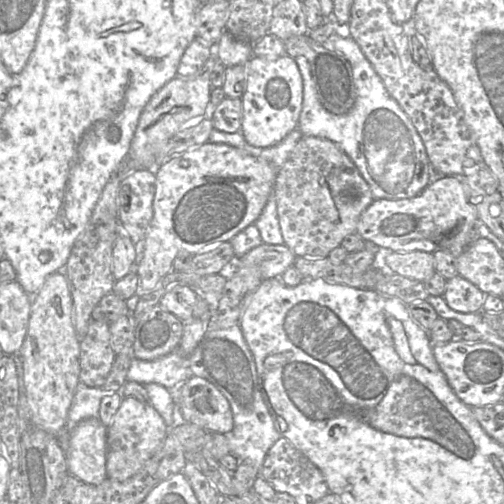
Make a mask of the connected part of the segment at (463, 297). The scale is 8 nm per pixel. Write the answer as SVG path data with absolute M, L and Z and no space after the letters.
M457 275L446 281L443 297L451 309L469 313L481 312L486 295L476 285Z

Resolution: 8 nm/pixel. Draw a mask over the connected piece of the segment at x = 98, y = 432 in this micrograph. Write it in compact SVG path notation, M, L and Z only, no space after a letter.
M99 418L81 421L73 430L65 453L68 474L91 485L107 478L107 427Z

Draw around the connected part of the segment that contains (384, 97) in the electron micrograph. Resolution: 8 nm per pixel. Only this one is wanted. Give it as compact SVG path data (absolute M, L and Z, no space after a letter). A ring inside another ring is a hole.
M333 33L321 45L337 51L349 61L356 91L355 103L344 115L328 112L316 94L307 58L297 56L294 59L303 81L303 102L298 129L303 136L324 138L335 143L355 164L367 182L374 200L399 200L418 195L433 180L436 173L410 118L388 93L382 79L355 40L350 36L340 37Z

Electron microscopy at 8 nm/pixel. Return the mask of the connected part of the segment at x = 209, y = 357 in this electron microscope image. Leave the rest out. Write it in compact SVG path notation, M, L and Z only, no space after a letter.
M240 325L219 329L210 327L193 353L182 356L177 350L152 361L133 358L126 380L142 385L156 383L167 389L178 388L191 377L211 382L228 400L233 414L233 429L227 435L231 454L240 462L261 469L269 449L281 437L263 400L253 355Z

